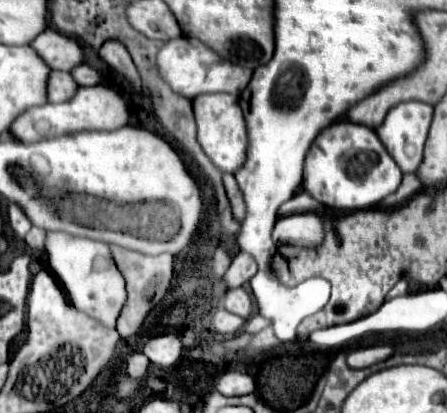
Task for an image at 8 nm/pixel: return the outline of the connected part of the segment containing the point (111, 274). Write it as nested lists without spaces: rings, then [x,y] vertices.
[[[46,232],[46,252],[48,264],[64,284],[70,302],[90,318],[102,322],[102,326],[116,328],[118,314],[126,304],[126,280],[122,278],[108,244],[76,238],[66,232]]]

